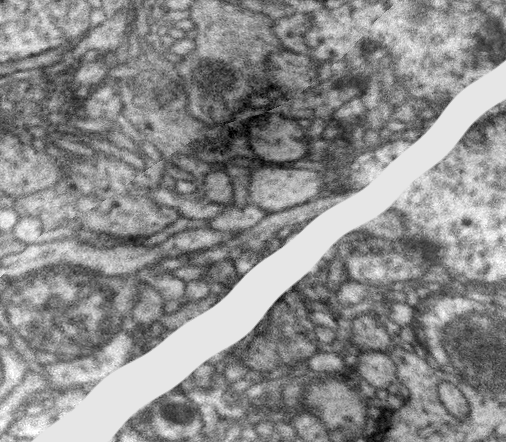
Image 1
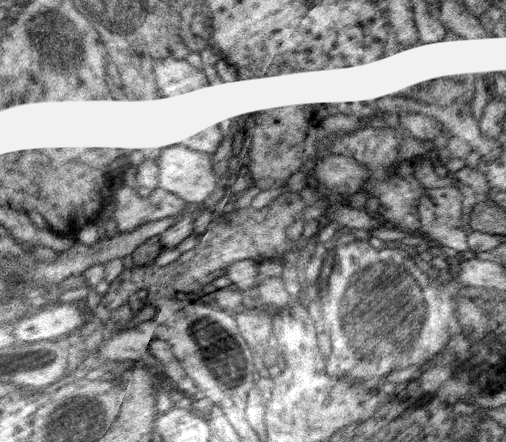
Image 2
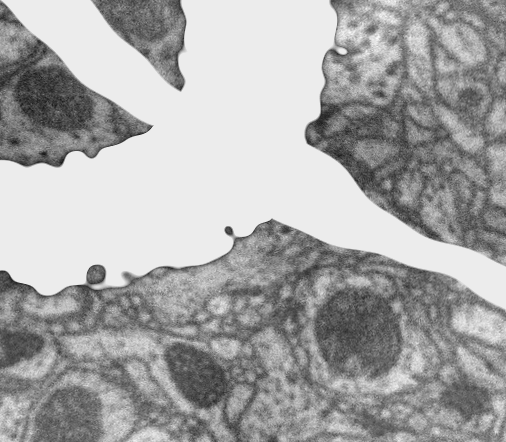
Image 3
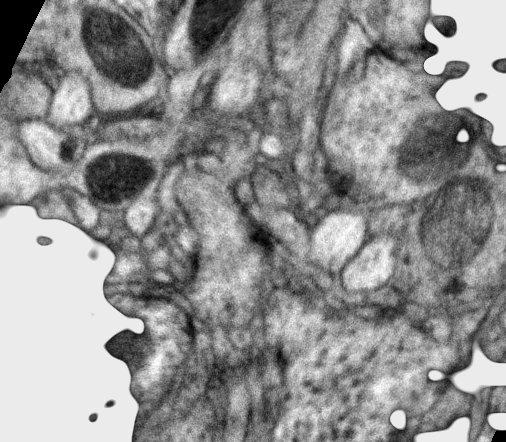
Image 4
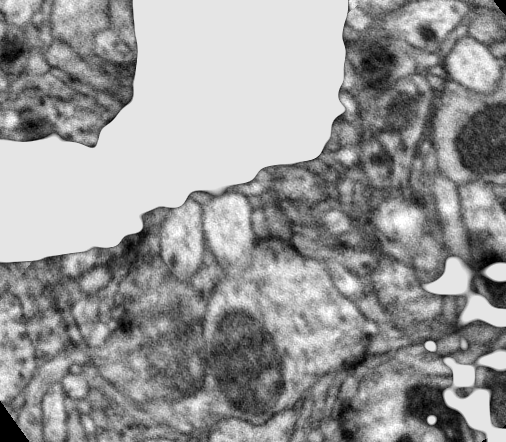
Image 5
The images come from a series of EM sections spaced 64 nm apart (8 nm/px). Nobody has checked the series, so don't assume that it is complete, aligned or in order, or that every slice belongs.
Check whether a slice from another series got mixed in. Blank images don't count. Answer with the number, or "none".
none

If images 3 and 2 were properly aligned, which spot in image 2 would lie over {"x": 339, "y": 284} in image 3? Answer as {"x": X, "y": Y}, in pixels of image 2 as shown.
{"x": 363, "y": 260}

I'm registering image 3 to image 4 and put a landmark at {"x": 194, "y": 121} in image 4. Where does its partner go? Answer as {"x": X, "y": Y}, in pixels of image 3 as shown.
{"x": 106, "y": 324}

